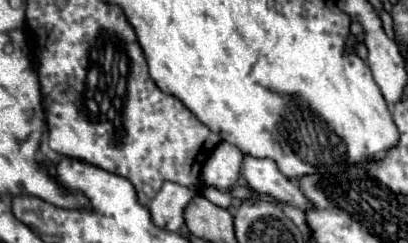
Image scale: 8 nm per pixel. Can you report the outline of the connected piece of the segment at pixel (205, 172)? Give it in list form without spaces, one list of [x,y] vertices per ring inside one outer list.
[[[219,143],[211,157],[207,159],[205,167],[201,169],[201,183],[205,187],[215,187],[219,191],[227,191],[235,187],[239,179],[239,169],[241,169],[243,155],[233,147],[231,143]]]

